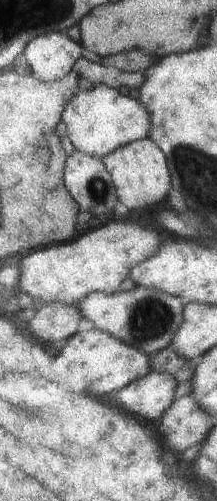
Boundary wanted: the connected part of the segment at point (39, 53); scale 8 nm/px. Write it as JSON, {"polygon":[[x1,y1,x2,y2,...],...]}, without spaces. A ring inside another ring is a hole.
{"polygon":[[53,32,30,41,23,57,27,60,29,73,43,83,61,81,83,58,83,47,66,32]]}

